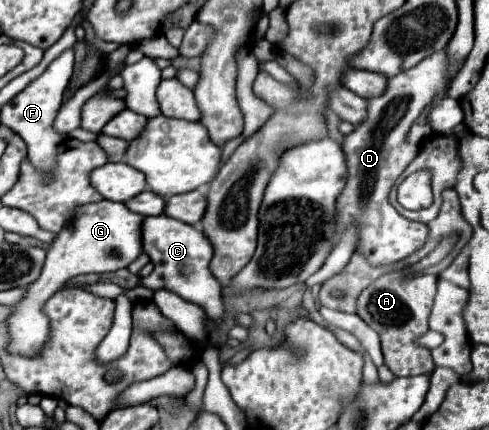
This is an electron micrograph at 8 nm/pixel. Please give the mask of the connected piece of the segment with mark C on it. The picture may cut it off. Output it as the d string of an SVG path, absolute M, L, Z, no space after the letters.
M163 214L149 216L143 220L143 252L155 264L155 278L141 278L141 286L147 286L151 290L165 288L169 292L175 292L187 302L195 302L197 306L201 306L217 324L221 323L224 314L221 284L209 272L213 248L201 230Z

